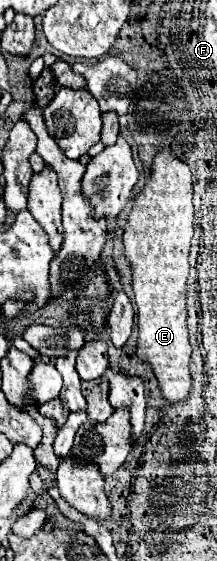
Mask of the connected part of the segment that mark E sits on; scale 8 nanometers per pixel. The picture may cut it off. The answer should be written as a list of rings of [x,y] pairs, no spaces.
[[[160,150],[154,156],[150,180],[136,194],[128,214],[124,248],[132,266],[134,302],[138,306],[138,358],[154,368],[162,396],[170,402],[186,400],[192,384],[188,372],[192,348],[186,328],[186,278],[192,234],[192,172],[184,160],[168,150]]]

